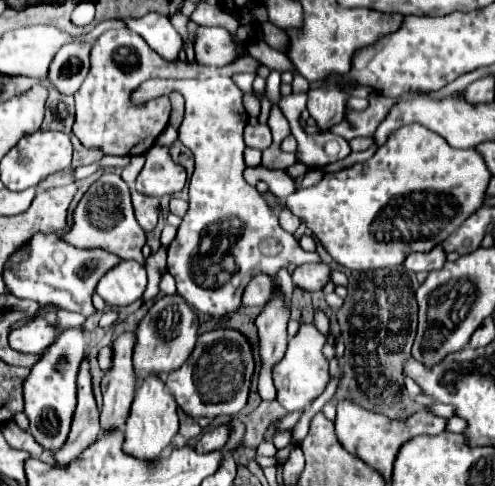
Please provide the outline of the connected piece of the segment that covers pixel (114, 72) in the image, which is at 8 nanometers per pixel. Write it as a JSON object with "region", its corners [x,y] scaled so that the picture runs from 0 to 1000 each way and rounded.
{"region":[[[218,62],[210,66],[186,95],[182,107],[182,148],[178,160],[170,165],[166,181],[149,193],[154,202],[154,251],[149,251],[149,276],[162,284],[170,300],[198,300],[214,317],[226,321],[271,321],[271,317],[291,317],[303,300],[311,300],[315,284],[323,272],[335,263],[339,243],[343,243],[343,206],[339,198],[327,198],[319,206],[303,206],[291,222],[271,222],[263,214],[263,189],[299,160],[323,156],[323,160],[400,160],[416,156],[408,148],[432,148],[436,140],[404,132],[400,123],[331,123],[319,115],[275,66],[263,62]]]}

